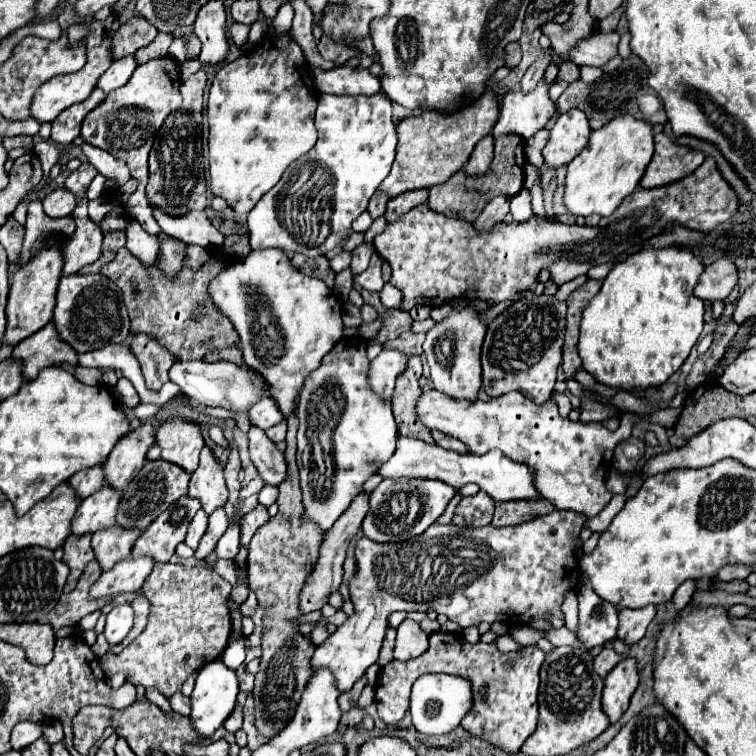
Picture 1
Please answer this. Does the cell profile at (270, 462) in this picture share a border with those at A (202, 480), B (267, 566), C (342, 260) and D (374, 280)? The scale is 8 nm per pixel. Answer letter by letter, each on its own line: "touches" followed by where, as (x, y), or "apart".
A: apart
B: touches (286, 471)
C: apart
D: apart

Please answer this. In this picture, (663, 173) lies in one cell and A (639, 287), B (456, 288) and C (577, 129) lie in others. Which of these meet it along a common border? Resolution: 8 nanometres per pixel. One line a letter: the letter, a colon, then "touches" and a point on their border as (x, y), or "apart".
A: apart
B: touches (674, 181)
C: apart

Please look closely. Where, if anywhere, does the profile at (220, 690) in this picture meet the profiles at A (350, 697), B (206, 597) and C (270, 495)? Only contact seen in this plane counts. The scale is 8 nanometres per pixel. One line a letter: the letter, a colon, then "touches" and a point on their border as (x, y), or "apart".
A: apart
B: touches (208, 663)
C: apart

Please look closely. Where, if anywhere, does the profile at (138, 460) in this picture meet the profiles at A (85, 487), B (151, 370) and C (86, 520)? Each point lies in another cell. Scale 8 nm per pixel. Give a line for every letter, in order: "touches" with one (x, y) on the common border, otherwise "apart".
A: touches (101, 476)
B: apart
C: touches (113, 488)

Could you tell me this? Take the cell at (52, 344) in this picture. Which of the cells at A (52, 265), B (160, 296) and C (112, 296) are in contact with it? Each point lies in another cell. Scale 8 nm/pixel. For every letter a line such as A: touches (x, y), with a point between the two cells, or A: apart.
A: touches (33, 333)
B: apart
C: touches (63, 340)

